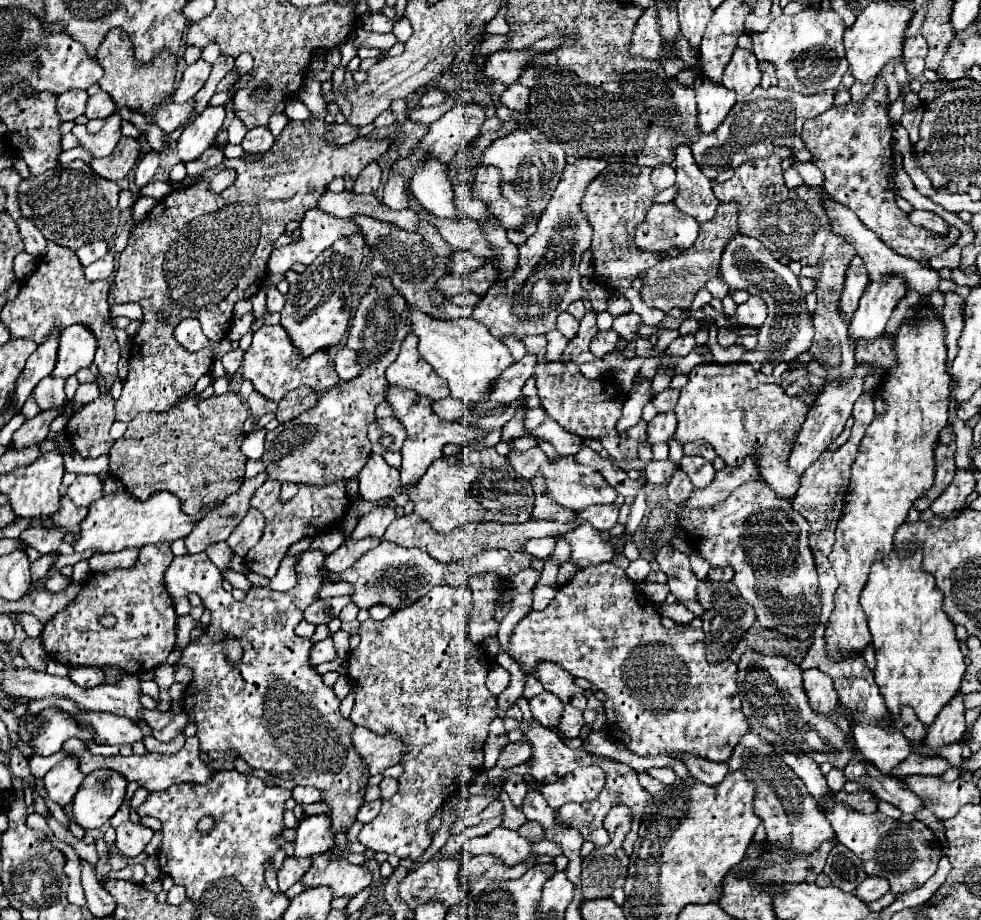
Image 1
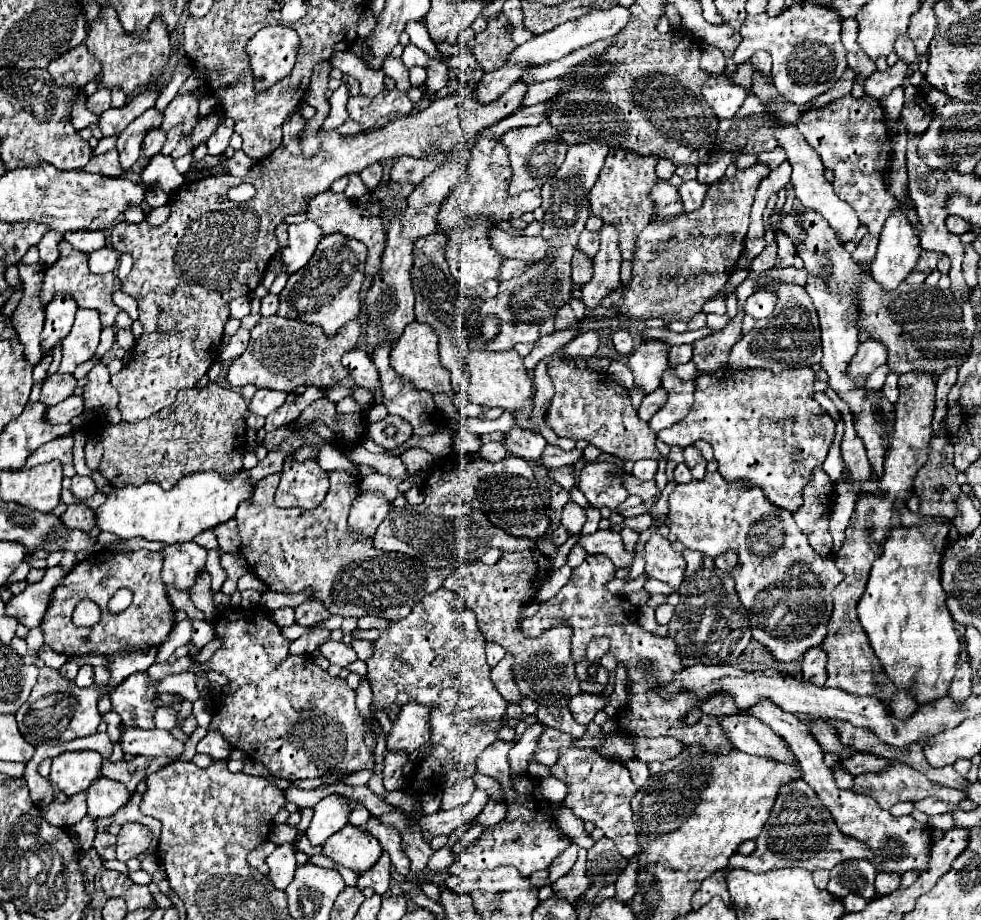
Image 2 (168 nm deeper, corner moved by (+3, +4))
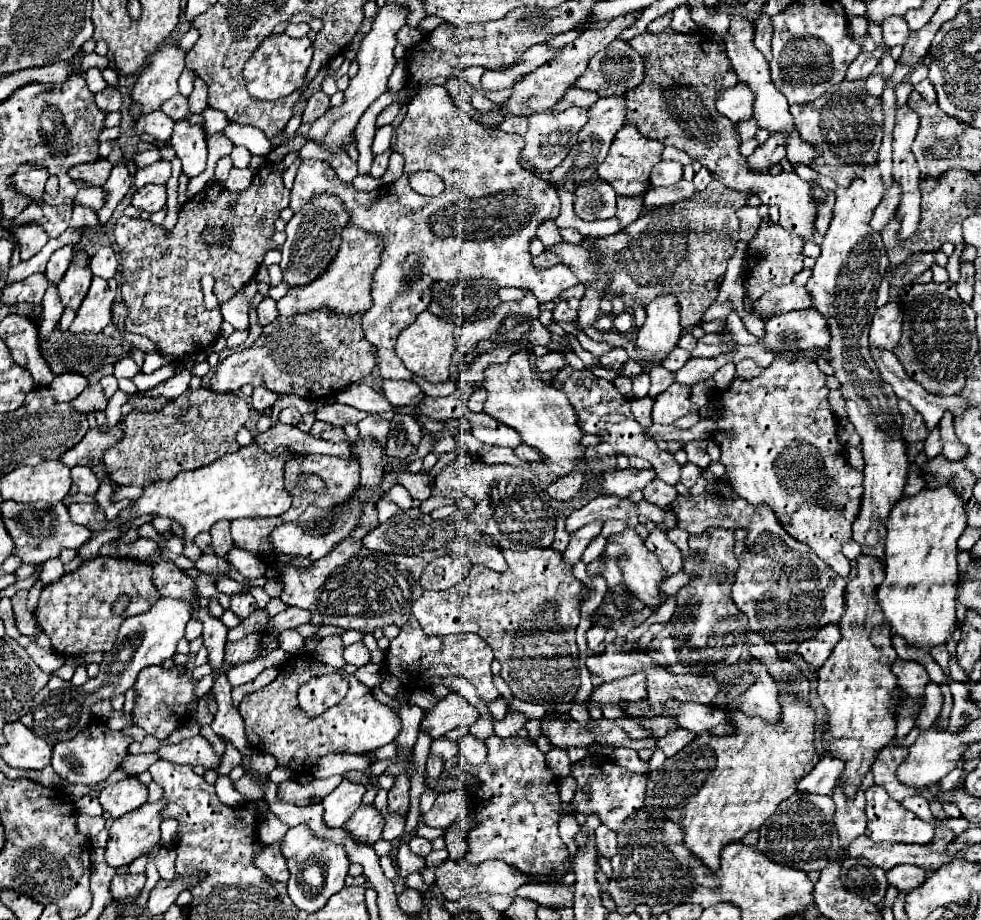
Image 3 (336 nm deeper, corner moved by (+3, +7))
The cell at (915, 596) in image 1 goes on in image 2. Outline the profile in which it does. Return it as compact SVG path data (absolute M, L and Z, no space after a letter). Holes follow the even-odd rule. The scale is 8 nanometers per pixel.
M922 518L920 526L910 526L910 528L900 526L900 528L894 528L894 530L890 532L888 540L884 542L884 552L880 554L880 558L874 562L874 566L872 566L872 570L870 570L870 578L868 578L866 590L864 590L864 594L862 594L860 602L858 602L858 620L860 620L864 632L866 632L868 638L870 638L870 646L874 648L874 654L878 656L878 660L880 660L880 664L882 664L882 668L884 668L886 678L888 678L898 690L900 690L900 688L910 690L912 696L914 696L914 700L916 700L918 704L932 702L932 700L938 700L938 698L946 696L946 690L950 688L950 682L952 682L952 678L954 678L956 662L958 662L958 654L960 654L960 640L958 640L956 630L954 630L954 620L952 620L952 616L950 616L950 612L948 612L948 608L946 608L946 592L944 592L942 586L940 586L940 570L938 570L940 558L942 558L942 550L944 550L944 546L946 546L946 536L948 536L948 526L944 526L942 520L940 520L940 522L932 522L932 520Z

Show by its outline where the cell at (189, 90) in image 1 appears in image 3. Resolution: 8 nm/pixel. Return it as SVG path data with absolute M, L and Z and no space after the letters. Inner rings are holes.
M176 123L170 145L176 151L176 157L182 161L182 171L190 179L206 169L206 139L200 127L190 127L190 123Z

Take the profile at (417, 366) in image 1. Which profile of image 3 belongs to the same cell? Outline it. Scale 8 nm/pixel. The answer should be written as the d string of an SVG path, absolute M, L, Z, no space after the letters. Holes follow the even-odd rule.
M424 311L422 315L418 315L418 319L406 331L402 331L398 335L396 353L412 373L424 377L430 383L444 383L444 381L448 381L450 357L456 347L454 331L456 331L454 323L440 319L440 317L432 315L430 311Z

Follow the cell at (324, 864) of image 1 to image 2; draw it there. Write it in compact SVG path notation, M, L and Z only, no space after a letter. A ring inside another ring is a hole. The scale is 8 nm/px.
M350 824L332 834L322 848L324 848L322 854L332 858L332 862L338 868L344 866L354 872L370 870L382 854L382 846L374 836Z

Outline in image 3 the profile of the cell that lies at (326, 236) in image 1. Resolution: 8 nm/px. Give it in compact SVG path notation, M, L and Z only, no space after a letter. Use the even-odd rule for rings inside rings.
M422 87L422 91L416 91L412 101L408 103L408 111L404 121L396 129L396 151L404 155L406 167L404 175L396 179L394 183L376 189L376 191L360 191L354 189L352 183L344 183L336 177L334 169L328 167L324 161L318 159L304 159L298 167L294 187L292 187L292 201L290 207L296 213L304 203L310 201L310 197L318 193L330 191L332 195L338 195L346 209L352 211L350 225L362 227L364 231L374 231L384 237L384 253L382 263L378 271L374 273L374 287L372 287L372 299L374 305L370 311L362 317L362 329L364 337L376 347L378 367L384 379L412 379L412 373L404 367L400 357L394 351L396 337L402 329L406 329L410 323L416 321L416 317L428 309L432 295L430 287L436 281L458 281L466 277L486 277L500 281L502 287L530 287L528 291L536 295L540 303L554 301L562 291L578 285L578 277L564 264L558 264L549 269L538 270L532 263L530 255L530 241L536 235L536 229L540 223L548 219L556 219L560 213L560 199L554 191L554 185L548 185L540 177L528 173L520 167L518 157L524 147L524 139L520 135L502 133L500 129L494 133L488 133L484 127L476 127L472 121L468 123L468 131L462 131L460 127L454 127L454 137L448 137L448 119L454 119L452 115L452 101L448 97L448 91L444 87ZM426 139L446 141L446 147L442 151L430 151L426 147ZM416 171L434 171L444 181L444 193L440 197L424 197L412 191L410 187L410 175Z

